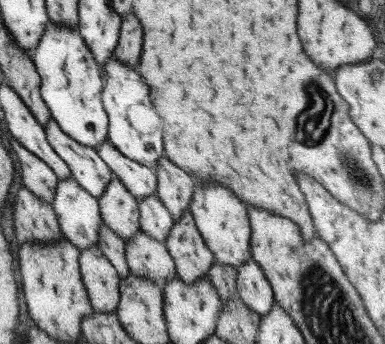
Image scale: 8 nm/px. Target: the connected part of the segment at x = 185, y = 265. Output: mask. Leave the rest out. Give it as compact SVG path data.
M189 208L171 227L165 245L174 260L178 277L185 284L193 284L202 276L208 276L212 264L216 262L215 255L207 248Z

